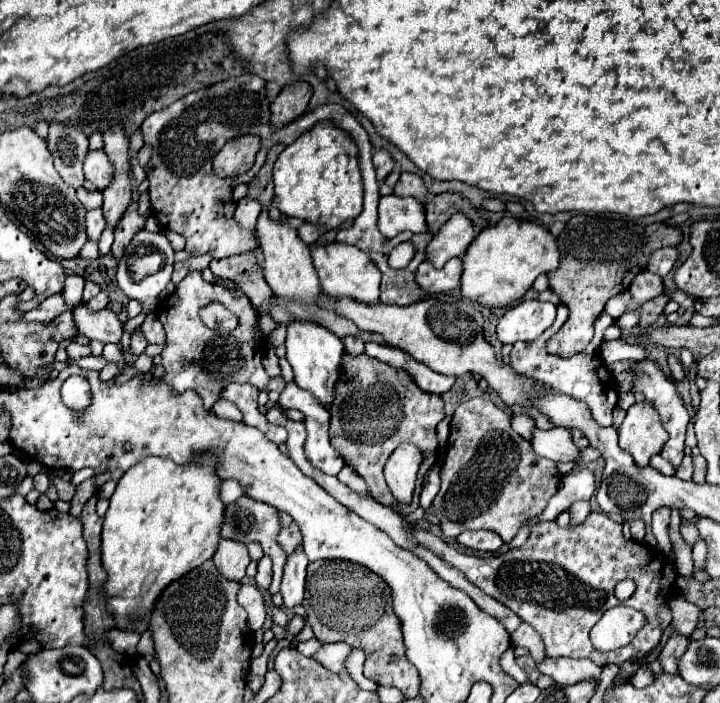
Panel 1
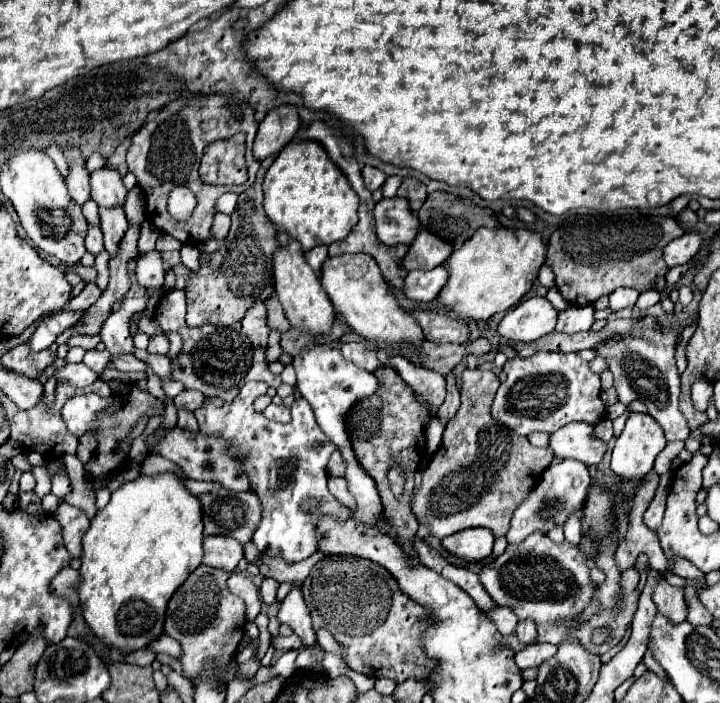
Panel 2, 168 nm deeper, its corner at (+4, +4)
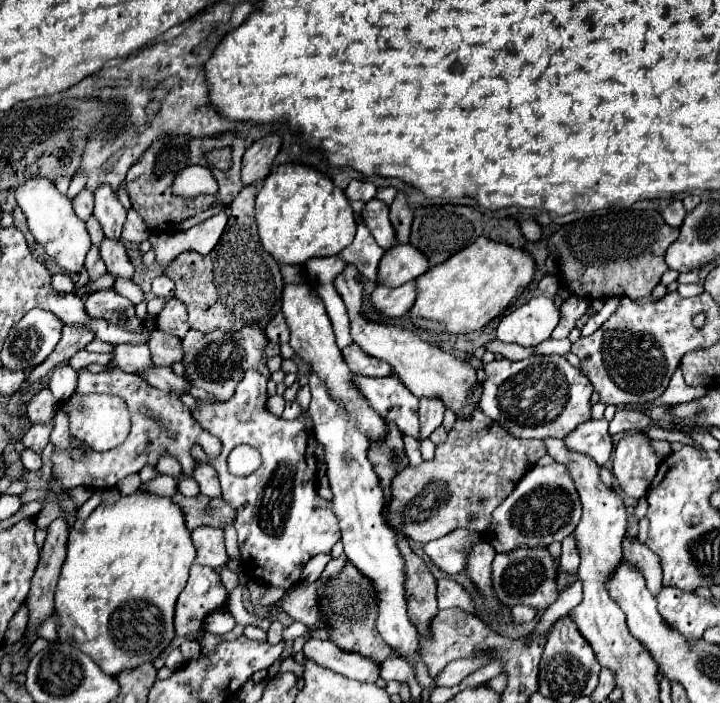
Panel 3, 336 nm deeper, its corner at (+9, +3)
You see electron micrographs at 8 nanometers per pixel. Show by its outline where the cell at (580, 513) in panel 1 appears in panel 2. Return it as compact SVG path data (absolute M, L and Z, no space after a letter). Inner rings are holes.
M575 510L575 512L567 518L567 522L565 522L565 526L563 526L565 538L567 538L569 542L573 542L573 544L579 544L579 542L581 542L581 518L583 518L583 510Z

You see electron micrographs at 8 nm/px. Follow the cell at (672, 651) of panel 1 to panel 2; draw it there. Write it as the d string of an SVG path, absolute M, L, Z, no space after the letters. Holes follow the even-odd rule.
M661 580L661 584L653 592L653 602L657 604L657 610L673 624L685 622L687 606L683 598L683 588L673 588L665 580Z

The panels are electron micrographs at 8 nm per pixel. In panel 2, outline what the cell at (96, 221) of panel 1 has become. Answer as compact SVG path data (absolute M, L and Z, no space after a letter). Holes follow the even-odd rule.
M89 224L87 226L87 236L85 236L85 248L93 254L101 252L103 250L103 234L101 234L101 228L95 226L95 224Z

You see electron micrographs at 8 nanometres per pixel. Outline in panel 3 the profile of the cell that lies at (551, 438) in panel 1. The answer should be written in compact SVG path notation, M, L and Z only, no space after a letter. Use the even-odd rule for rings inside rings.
M600 419L600 421L586 421L580 427L576 427L576 431L572 431L564 443L572 449L572 451L580 451L590 455L598 465L604 465L610 459L614 441L608 433L608 421Z

